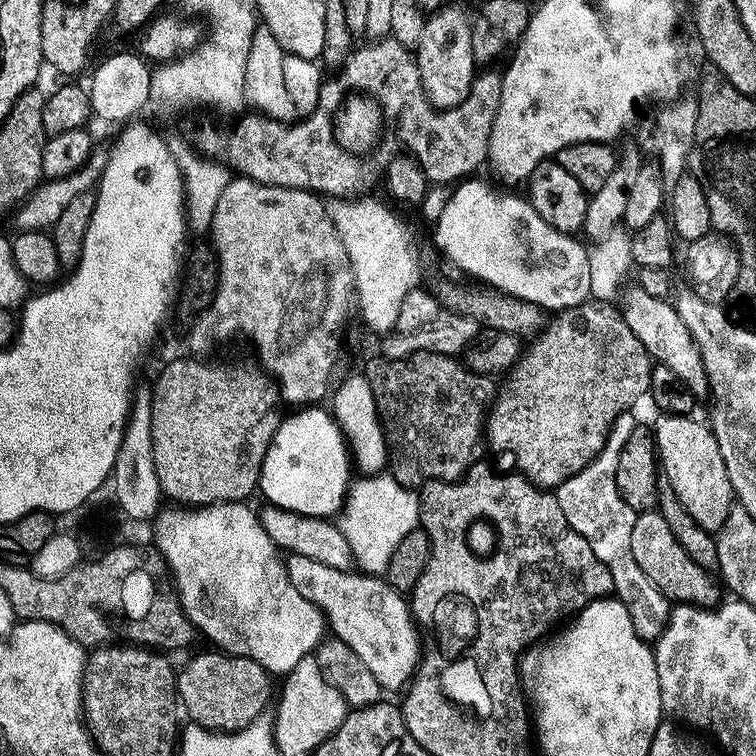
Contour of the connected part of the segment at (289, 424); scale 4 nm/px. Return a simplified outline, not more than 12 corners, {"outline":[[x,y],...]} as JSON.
{"outline":[[335,415],[281,423],[258,489],[271,507],[341,515],[354,461]]}

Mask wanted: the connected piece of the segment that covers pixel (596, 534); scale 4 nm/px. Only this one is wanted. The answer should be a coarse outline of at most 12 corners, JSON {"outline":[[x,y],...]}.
{"outline":[[619,416],[595,460],[555,489],[610,570],[634,630],[656,642],[674,608],[642,574],[638,512],[616,481],[638,421]]}

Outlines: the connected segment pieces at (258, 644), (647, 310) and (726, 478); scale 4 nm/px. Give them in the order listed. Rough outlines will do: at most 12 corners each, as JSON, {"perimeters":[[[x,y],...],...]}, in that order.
{"perimeters":[[[247,503],[155,547],[209,645],[284,678],[326,639]],[[623,293],[624,321],[671,375],[709,387],[704,357],[668,300]],[[662,416],[663,479],[698,526],[719,533],[734,493],[707,423]]]}

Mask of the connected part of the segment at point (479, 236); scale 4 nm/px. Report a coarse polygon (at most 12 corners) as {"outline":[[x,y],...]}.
{"outline":[[472,178],[436,244],[548,314],[591,297],[589,249]]}

